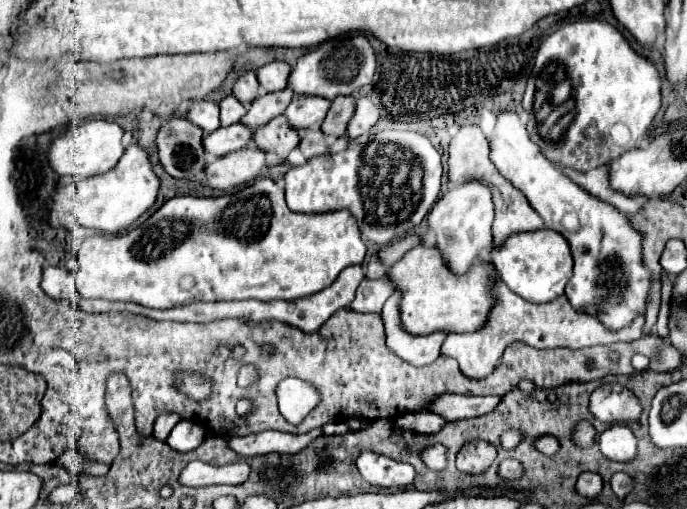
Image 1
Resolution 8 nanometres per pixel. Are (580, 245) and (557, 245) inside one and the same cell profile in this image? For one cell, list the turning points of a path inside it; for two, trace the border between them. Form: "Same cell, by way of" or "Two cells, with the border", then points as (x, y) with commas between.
Two cells, with the border (544, 228), (560, 232), (561, 236), (565, 237), (570, 246), (574, 266), (572, 278), (565, 288), (564, 295)

